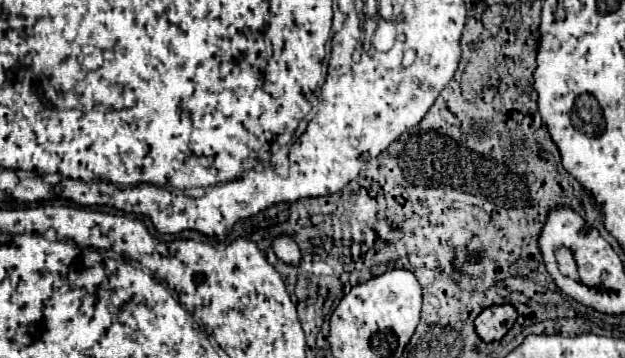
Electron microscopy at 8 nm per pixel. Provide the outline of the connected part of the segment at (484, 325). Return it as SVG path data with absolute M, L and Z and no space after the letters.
M510 304L502 306L492 306L486 308L478 318L476 318L476 334L484 342L496 342L504 338L504 334L514 326L516 322L516 310Z

